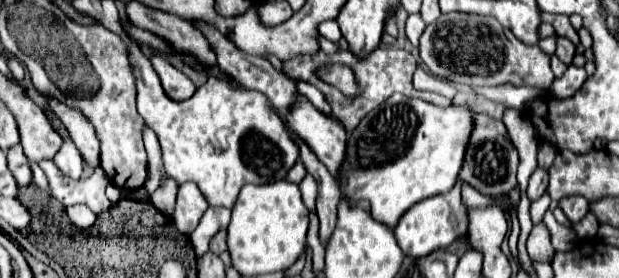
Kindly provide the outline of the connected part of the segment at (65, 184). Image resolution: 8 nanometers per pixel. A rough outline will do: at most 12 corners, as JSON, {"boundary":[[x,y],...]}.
{"boundary":[[43,160],[49,192],[65,208],[85,204],[93,214],[109,210],[109,178],[95,170],[87,182],[63,176]]}

